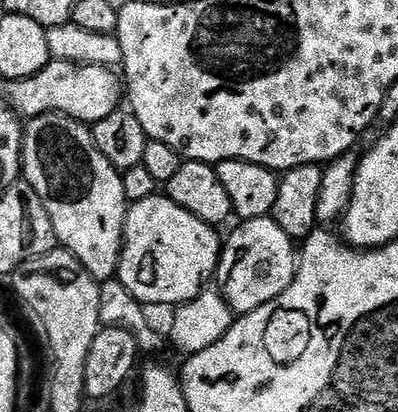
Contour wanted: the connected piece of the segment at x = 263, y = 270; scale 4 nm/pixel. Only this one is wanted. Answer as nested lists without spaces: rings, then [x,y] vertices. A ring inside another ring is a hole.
[[[271,215],[240,221],[237,226],[223,242],[214,281],[233,314],[243,315],[270,303],[290,287],[296,274],[298,249]]]

